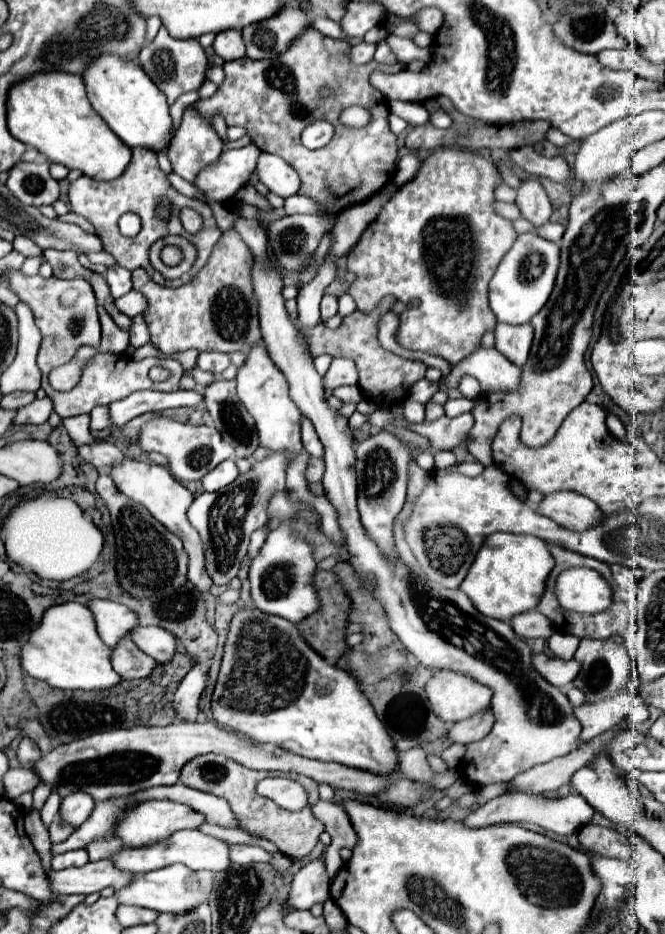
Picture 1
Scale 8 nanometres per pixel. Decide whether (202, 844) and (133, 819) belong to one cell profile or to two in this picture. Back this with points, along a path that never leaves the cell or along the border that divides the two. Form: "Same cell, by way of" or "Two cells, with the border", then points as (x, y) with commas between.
Two cells, with the border (128, 848), (155, 845), (155, 843), (160, 843), (161, 841), (164, 841), (165, 839), (171, 837), (173, 833), (182, 830), (199, 830)

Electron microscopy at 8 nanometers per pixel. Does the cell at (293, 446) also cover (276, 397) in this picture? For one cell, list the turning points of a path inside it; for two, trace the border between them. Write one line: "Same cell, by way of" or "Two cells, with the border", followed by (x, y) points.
Same cell, by way of (275, 423)

